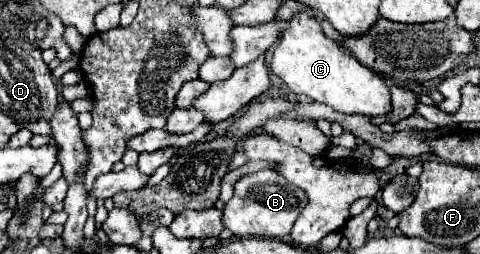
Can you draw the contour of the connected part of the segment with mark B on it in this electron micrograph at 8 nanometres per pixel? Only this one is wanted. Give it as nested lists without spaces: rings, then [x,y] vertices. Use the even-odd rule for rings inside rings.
[[[260,170],[248,176],[242,176],[236,182],[234,196],[232,200],[224,206],[224,226],[236,236],[236,238],[246,238],[246,236],[268,236],[268,238],[282,238],[290,234],[298,214],[306,206],[306,194],[280,178],[274,170]]]

